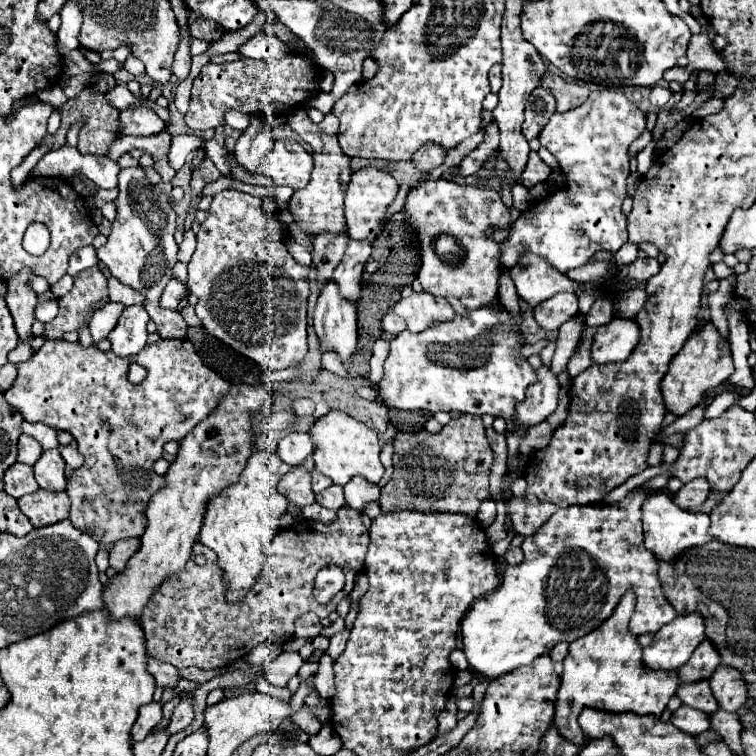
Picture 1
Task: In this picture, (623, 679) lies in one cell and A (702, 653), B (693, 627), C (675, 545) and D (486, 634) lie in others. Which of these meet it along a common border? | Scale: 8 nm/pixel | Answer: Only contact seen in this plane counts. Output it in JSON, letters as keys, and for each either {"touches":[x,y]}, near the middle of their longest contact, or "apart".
{"A":{"touches":[678,676]},"B":{"touches":[653,669]},"C":"apart","D":{"touches":[611,614]}}

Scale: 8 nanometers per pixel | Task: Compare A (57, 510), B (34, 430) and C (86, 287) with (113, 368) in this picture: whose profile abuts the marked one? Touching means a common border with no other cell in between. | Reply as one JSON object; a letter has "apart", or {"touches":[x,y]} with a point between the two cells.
{"A":{"touches":[70,502]},"B":{"touches":[42,423]},"C":{"touches":[54,339]}}

